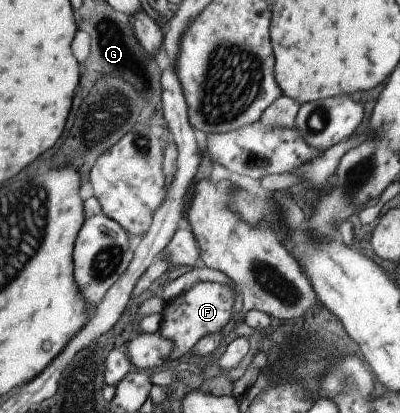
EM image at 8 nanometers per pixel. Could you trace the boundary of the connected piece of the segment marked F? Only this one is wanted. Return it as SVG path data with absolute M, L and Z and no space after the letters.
M211 280L195 283L191 289L181 293L179 297L164 302L162 309L161 329L159 333L165 339L173 341L173 351L169 355L169 361L178 363L184 356L187 356L199 339L219 333L229 323L231 315L231 292L237 292L235 283L231 285L221 285Z

